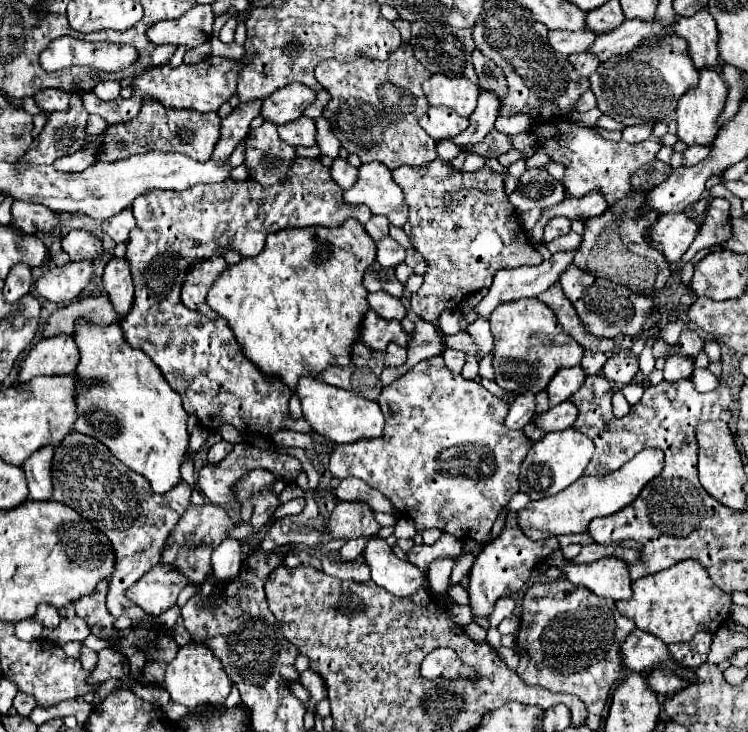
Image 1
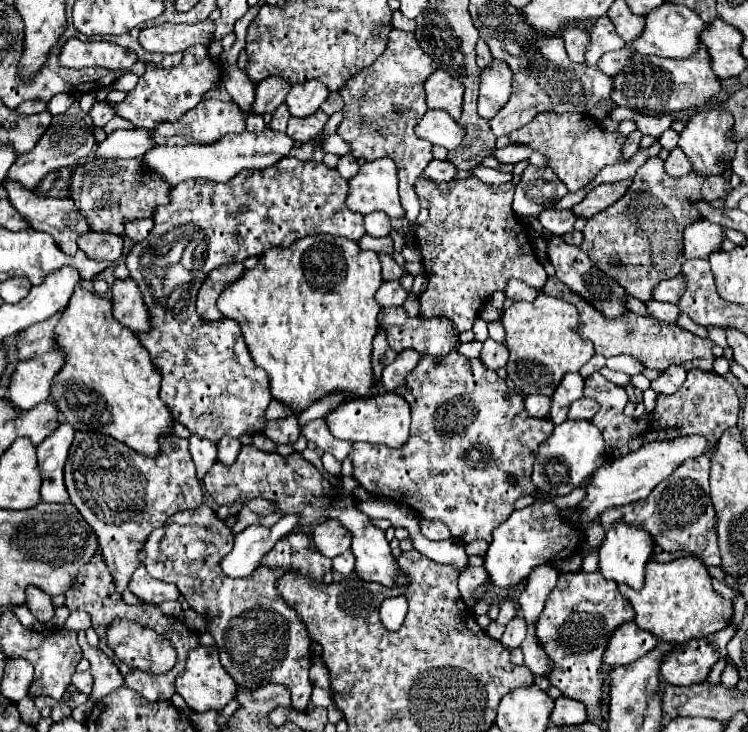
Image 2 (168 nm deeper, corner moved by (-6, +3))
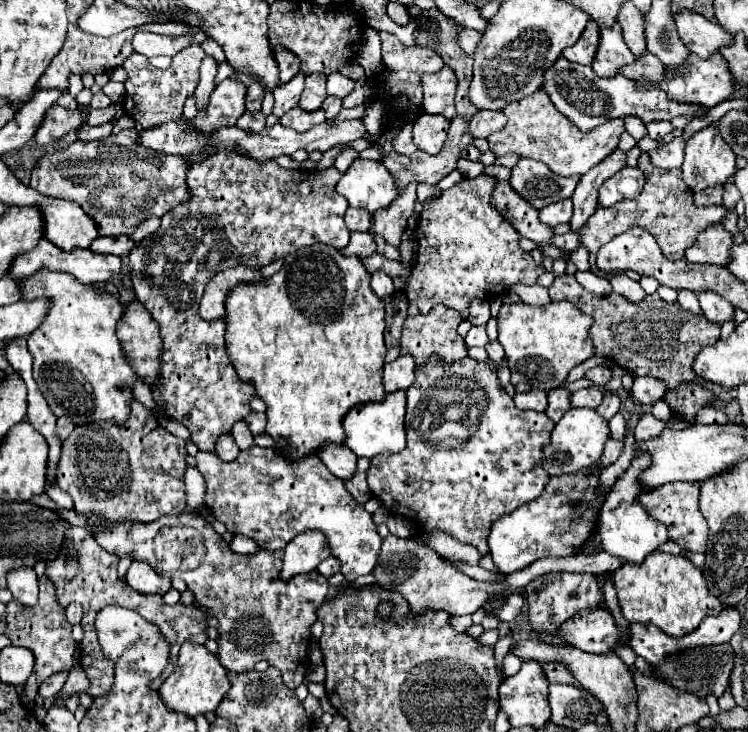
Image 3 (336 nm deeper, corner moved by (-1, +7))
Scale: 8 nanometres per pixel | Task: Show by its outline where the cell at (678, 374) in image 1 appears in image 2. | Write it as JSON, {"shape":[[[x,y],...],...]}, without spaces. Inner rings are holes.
{"shape":[[[679,365],[669,367],[657,379],[651,381],[649,389],[653,389],[655,393],[661,393],[661,395],[671,395],[685,383],[685,375],[687,375],[687,371],[683,367],[679,367]]]}

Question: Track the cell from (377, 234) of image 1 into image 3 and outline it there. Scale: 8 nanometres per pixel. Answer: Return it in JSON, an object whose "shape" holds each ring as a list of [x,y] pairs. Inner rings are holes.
{"shape":[[[348,209],[344,215],[344,221],[350,231],[370,231],[372,225],[372,213],[362,211],[362,209]]]}

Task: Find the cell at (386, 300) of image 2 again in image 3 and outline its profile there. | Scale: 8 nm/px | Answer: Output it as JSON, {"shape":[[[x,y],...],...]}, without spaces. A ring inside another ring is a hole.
{"shape":[[[382,271],[372,273],[370,285],[372,285],[372,289],[374,289],[374,293],[376,293],[378,297],[388,297],[388,295],[392,295],[392,293],[396,291],[396,289],[394,289],[394,283],[392,283],[392,277],[388,277],[388,275],[382,273]]]}

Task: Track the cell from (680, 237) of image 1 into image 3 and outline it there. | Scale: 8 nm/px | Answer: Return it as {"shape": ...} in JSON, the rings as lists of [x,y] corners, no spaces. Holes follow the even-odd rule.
{"shape":[[[708,225],[696,235],[696,241],[686,249],[686,259],[692,263],[724,265],[732,247],[732,235],[722,225]]]}

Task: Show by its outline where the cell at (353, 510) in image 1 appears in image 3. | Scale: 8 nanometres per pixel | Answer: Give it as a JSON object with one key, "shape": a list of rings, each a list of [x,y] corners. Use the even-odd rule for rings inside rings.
{"shape":[[[306,531],[296,535],[284,549],[284,567],[280,571],[282,579],[290,579],[298,573],[308,573],[318,567],[326,557],[330,557],[330,545],[322,531]]]}

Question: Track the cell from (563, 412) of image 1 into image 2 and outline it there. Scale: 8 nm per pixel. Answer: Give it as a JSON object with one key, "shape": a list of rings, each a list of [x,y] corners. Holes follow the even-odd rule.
{"shape":[[[581,397],[579,401],[571,403],[569,419],[593,419],[593,415],[599,411],[599,403],[589,397]]]}

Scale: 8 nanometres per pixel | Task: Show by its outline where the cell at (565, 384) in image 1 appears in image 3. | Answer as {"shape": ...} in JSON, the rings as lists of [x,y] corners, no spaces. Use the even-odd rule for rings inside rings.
{"shape":[[[556,387],[548,393],[548,409],[546,415],[558,423],[560,417],[570,409],[570,391],[566,387]]]}

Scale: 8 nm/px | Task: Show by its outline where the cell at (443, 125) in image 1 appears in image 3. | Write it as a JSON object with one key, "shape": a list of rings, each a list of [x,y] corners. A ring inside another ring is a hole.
{"shape":[[[422,113],[416,121],[414,121],[414,145],[430,155],[436,155],[446,141],[448,135],[448,125],[450,121],[442,115],[428,115]]]}

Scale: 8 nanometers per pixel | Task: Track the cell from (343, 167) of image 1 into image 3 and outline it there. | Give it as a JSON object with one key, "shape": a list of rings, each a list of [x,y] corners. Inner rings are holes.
{"shape":[[[344,149],[338,157],[336,157],[336,163],[334,163],[334,167],[340,171],[340,173],[344,173],[352,163],[354,163],[354,159],[358,157],[358,153],[354,151],[354,149]]]}

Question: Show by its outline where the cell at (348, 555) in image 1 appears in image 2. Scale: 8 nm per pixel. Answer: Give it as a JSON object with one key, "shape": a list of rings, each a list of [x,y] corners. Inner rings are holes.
{"shape":[[[351,551],[343,553],[343,555],[337,555],[333,559],[333,571],[341,573],[341,575],[351,575],[353,573],[353,567],[355,567],[355,557]]]}

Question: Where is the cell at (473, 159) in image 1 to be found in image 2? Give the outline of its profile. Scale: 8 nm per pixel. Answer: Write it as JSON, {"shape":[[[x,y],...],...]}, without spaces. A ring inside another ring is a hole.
{"shape":[[[431,161],[425,171],[423,171],[423,179],[431,179],[431,181],[437,181],[437,183],[443,183],[443,181],[453,181],[457,169],[449,163],[449,161]]]}

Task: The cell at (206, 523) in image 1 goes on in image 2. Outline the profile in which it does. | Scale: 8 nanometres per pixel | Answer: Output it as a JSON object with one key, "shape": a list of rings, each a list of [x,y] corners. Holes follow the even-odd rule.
{"shape":[[[207,505],[191,511],[179,511],[147,537],[143,551],[139,551],[139,561],[155,579],[177,585],[191,609],[207,615],[209,633],[215,637],[221,665],[237,685],[249,689],[251,681],[283,683],[291,689],[293,707],[303,711],[313,689],[309,681],[311,637],[295,609],[279,595],[277,583],[287,571],[297,571],[307,579],[323,581],[323,575],[331,571],[331,559],[319,555],[303,531],[293,531],[263,557],[261,565],[249,577],[231,579],[223,575],[219,567],[223,555],[229,553],[229,547],[225,545],[227,541],[223,541],[231,541],[229,531],[231,529],[225,521]]]}

